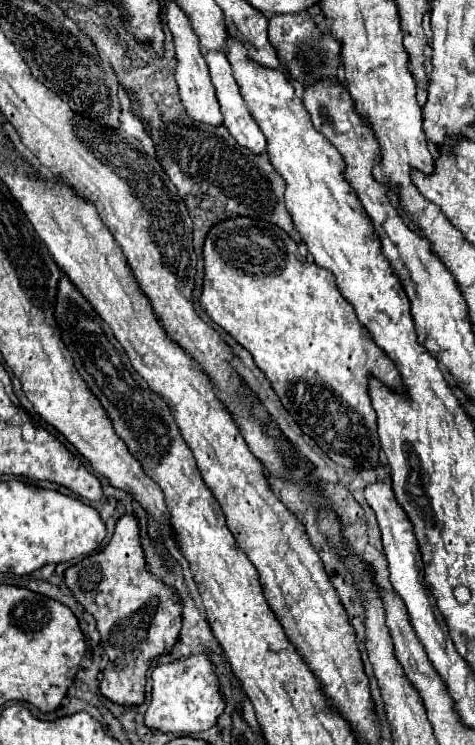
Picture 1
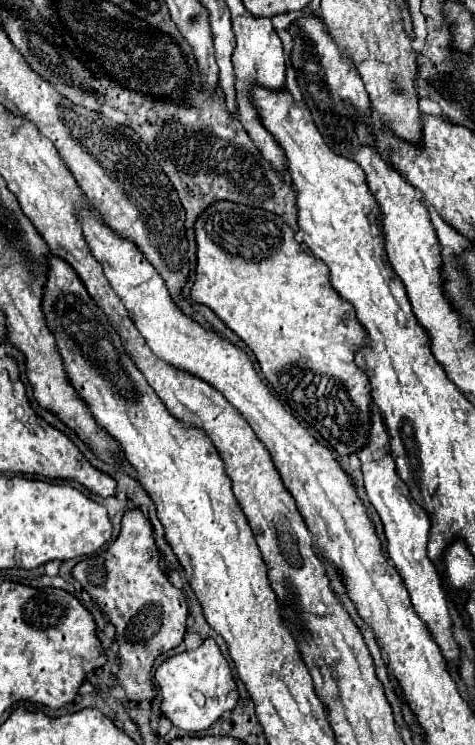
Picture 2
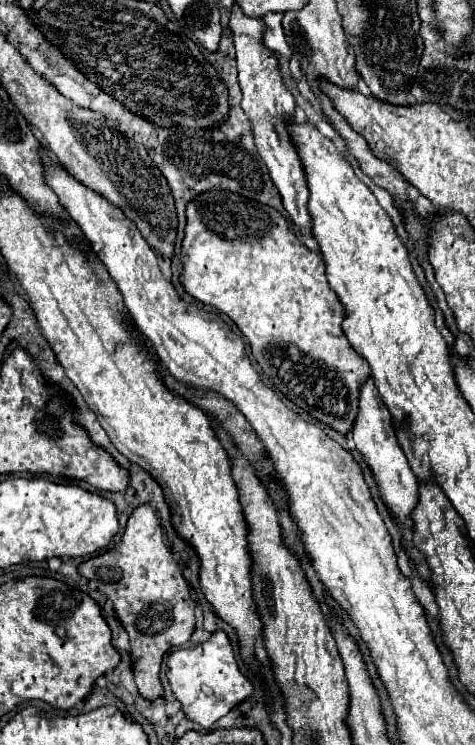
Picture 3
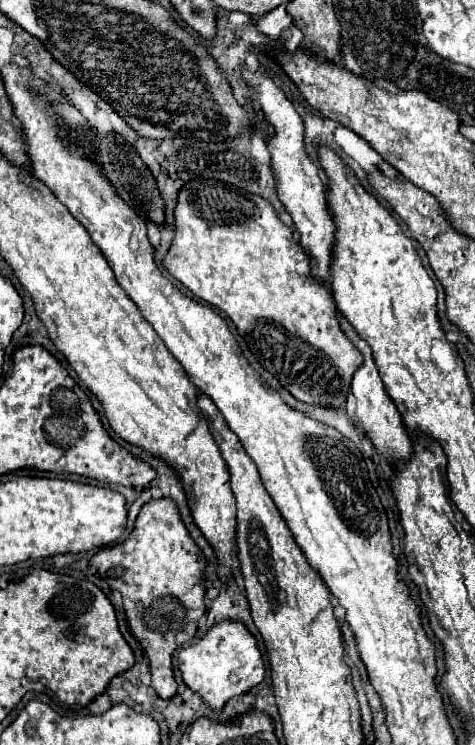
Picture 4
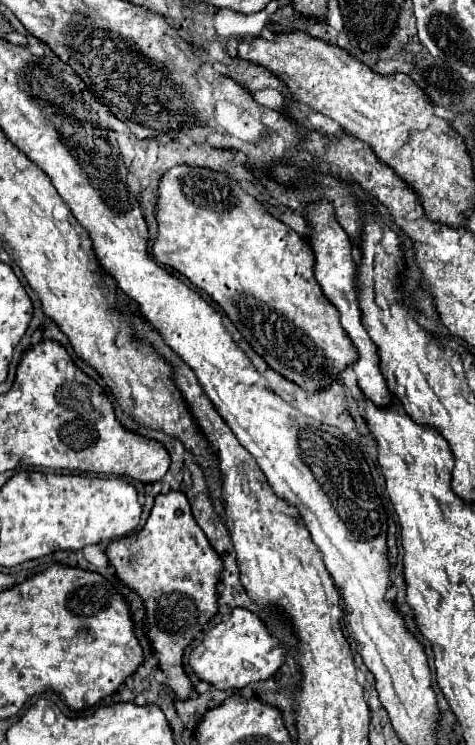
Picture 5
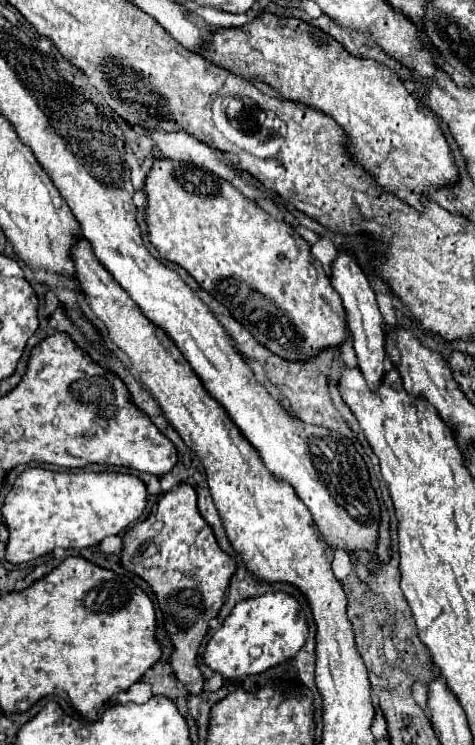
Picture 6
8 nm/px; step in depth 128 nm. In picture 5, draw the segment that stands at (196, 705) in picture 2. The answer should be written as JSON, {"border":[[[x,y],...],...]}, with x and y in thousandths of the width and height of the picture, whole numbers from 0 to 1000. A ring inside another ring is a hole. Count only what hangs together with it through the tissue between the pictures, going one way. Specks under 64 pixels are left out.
{"border":[[[493,816],[484,830],[451,840],[429,854],[429,859],[404,872],[396,889],[408,897],[413,907],[438,913],[451,923],[476,926],[514,923],[526,915],[543,913],[564,913],[589,897],[598,883],[602,883],[598,862],[568,851],[556,832],[518,816]]]}

